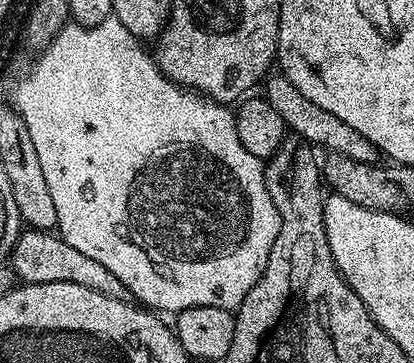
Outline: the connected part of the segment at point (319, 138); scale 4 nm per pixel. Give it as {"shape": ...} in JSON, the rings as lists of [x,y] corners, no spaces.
{"shape":[[[271,74],[266,77],[266,84],[265,98],[271,103],[273,110],[277,110],[277,114],[281,114],[284,125],[294,135],[301,137],[312,146],[324,144],[328,148],[326,151],[336,156],[353,158],[357,162],[366,164],[380,163],[381,153],[373,142],[369,142],[369,138],[357,134],[357,130],[353,130],[353,126],[349,126],[349,122],[341,122],[341,118],[337,118],[337,114],[329,114],[325,110],[321,110],[321,106],[309,102],[309,98],[305,98],[305,94],[301,94],[301,90],[297,90],[297,86],[293,86],[293,82],[289,82],[289,78],[285,78],[281,74]]]}

